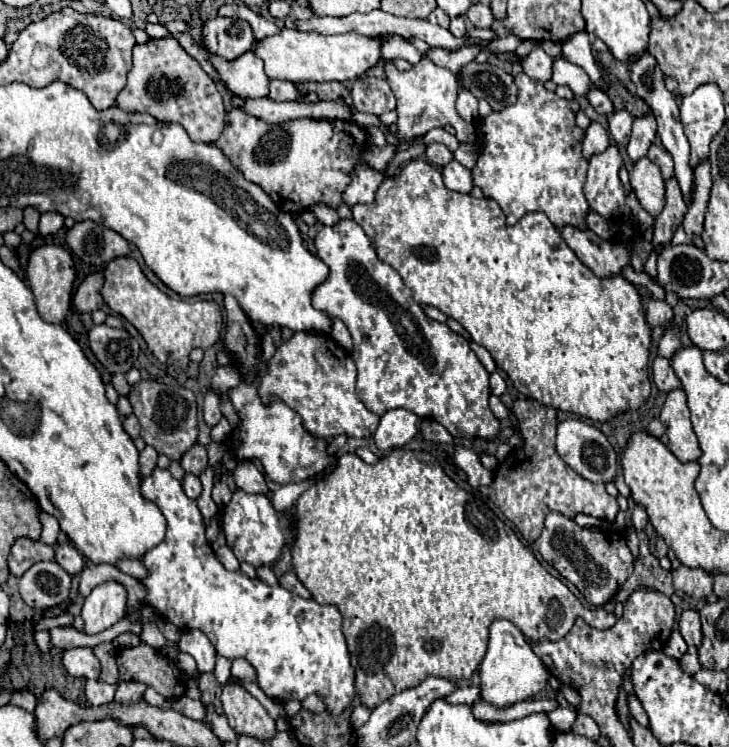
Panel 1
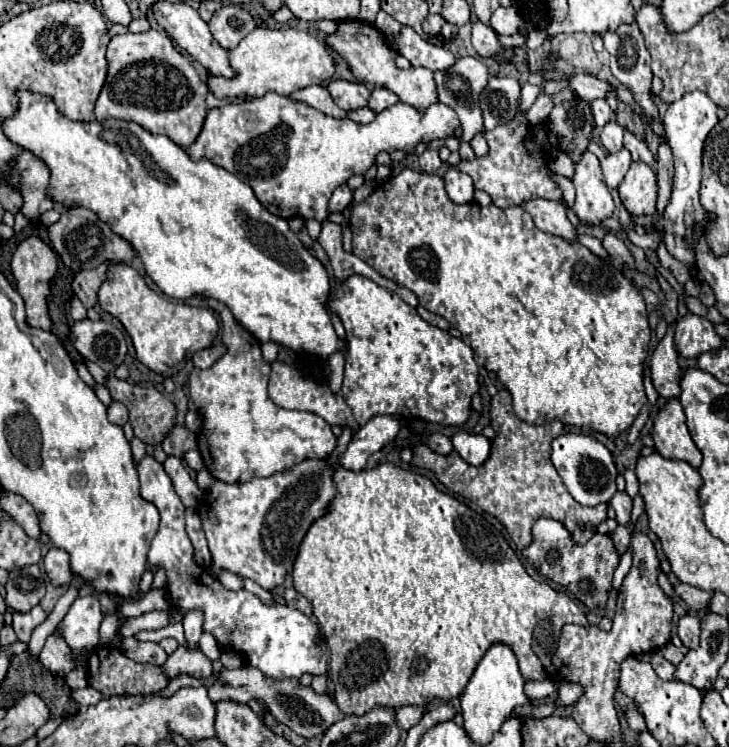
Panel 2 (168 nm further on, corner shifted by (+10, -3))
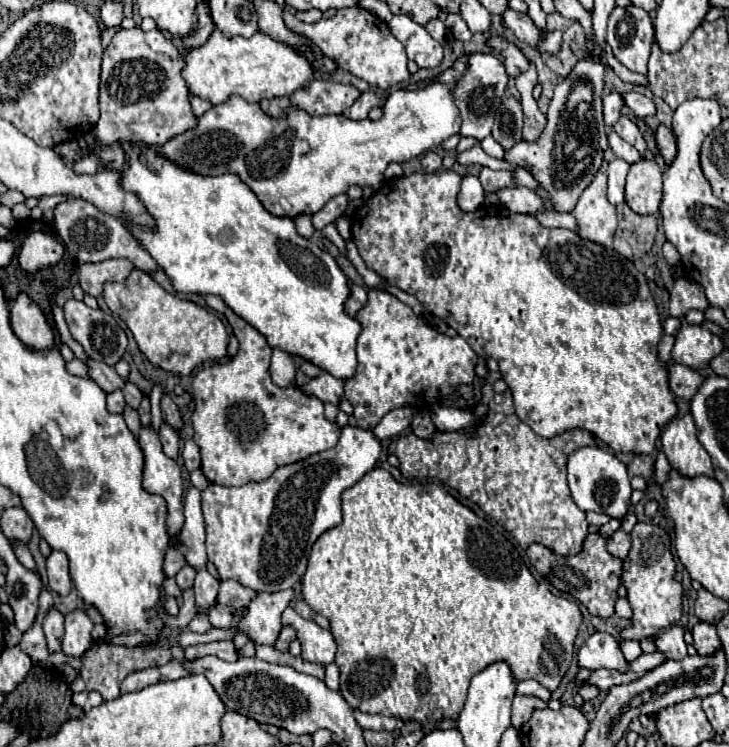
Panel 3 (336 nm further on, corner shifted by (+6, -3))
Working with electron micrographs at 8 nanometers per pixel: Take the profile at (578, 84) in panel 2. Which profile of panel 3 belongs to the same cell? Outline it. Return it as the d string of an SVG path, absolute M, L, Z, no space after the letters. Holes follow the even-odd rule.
M629 91L629 93L621 93L625 105L637 115L637 117L647 117L655 113L655 103L651 99L647 99L645 95L637 93L637 91Z

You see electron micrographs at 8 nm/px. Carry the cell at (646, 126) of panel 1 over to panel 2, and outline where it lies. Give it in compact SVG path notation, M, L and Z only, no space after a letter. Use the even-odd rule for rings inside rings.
M590 141L588 151L595 154L601 167L603 167L603 181L605 185L613 191L619 187L619 183L623 181L625 173L629 171L631 167L631 153L627 149L621 149L619 153L609 154L596 144L594 141Z

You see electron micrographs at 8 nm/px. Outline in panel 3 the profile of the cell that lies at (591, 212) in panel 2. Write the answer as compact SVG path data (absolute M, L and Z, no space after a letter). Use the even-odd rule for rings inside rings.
M597 171L589 187L581 193L573 215L579 223L579 235L593 243L611 247L617 229L615 205L607 199L607 175Z

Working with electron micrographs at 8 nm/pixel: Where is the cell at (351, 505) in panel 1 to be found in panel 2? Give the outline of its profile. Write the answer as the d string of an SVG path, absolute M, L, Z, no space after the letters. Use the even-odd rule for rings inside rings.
M381 463L381 465L377 465L373 469L365 469L361 473L339 467L335 471L333 479L337 483L337 495L331 503L329 513L323 515L321 519L317 519L303 539L299 553L297 553L297 561L293 565L293 583L295 583L295 589L305 599L311 601L313 615L319 621L321 633L325 635L327 649L329 649L329 677L335 687L335 691L333 691L335 701L345 715L365 715L373 707L393 707L393 709L403 707L403 705L425 707L433 699L445 699L445 701L455 699L463 693L477 663L481 661L481 657L493 643L503 643L515 653L519 671L525 679L531 679L531 681L549 679L547 669L555 655L553 649L557 647L561 627L565 623L587 625L585 613L565 593L561 595L561 593L553 591L545 581L531 579L527 575L527 571L523 569L521 561L517 559L515 551L509 547L505 537L491 523L485 521L485 533L483 533L483 517L479 513L471 511L467 505L459 503L451 495L441 493L429 477L423 477L423 475L417 475L411 471L403 471L391 463Z

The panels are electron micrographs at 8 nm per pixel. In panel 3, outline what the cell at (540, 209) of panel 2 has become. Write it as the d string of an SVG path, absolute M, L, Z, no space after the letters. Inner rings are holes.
M527 187L501 189L497 191L497 195L499 195L499 201L513 213L535 215L539 211L545 211L545 199Z

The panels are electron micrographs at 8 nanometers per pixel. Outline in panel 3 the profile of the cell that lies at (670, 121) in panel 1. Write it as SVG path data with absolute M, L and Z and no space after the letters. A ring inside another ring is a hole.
M629 5L625 9L615 7L609 15L607 43L613 55L629 71L647 75L647 59L655 41L655 29L645 9Z

